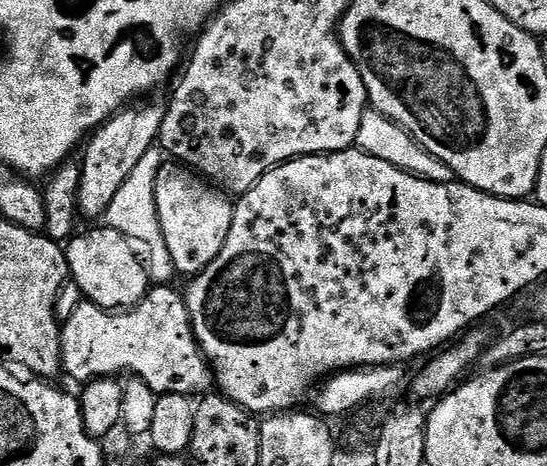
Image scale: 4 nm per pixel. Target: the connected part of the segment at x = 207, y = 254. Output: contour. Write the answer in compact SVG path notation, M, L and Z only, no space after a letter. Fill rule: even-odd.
M176 161L163 162L155 179L155 206L172 266L185 277L200 273L217 257L233 225L235 206L223 190Z

